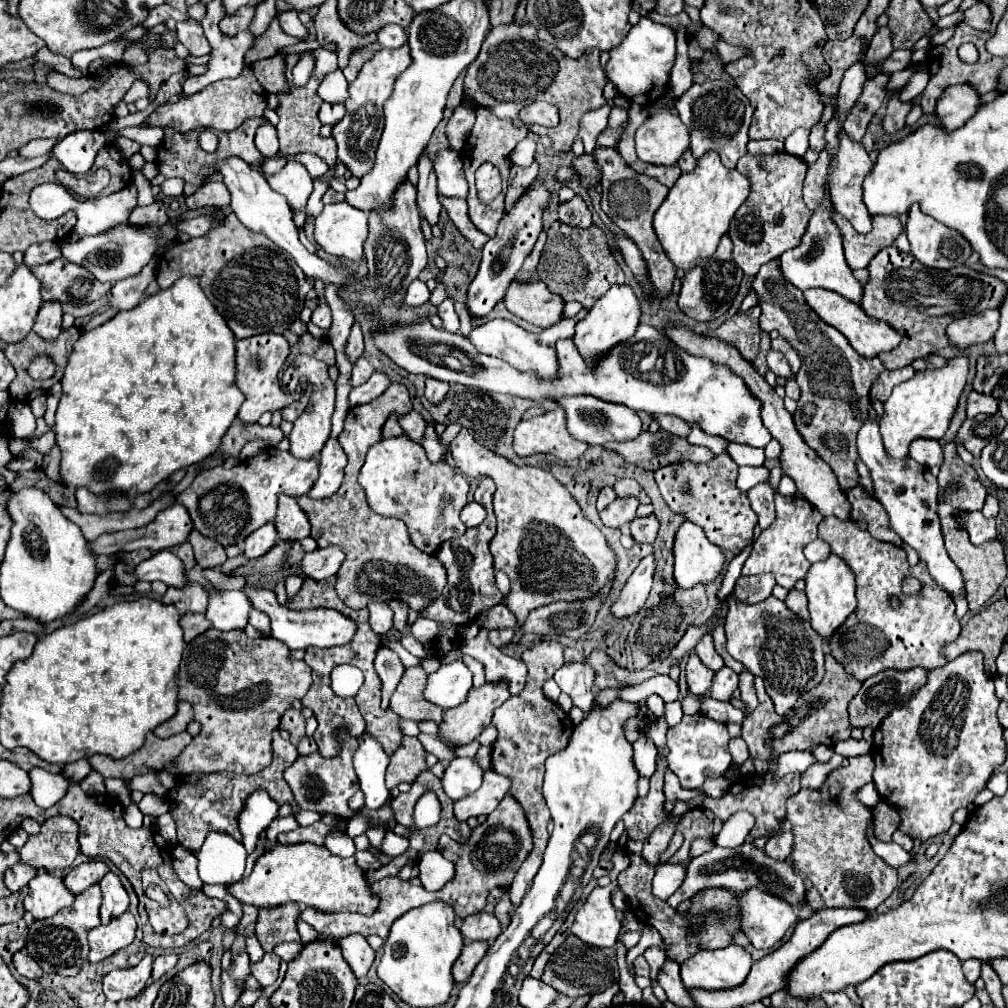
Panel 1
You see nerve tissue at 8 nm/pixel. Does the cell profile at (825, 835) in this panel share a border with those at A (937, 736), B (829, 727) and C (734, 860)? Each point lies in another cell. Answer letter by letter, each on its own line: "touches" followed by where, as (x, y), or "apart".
A: touches (874, 766)
B: apart
C: touches (798, 871)

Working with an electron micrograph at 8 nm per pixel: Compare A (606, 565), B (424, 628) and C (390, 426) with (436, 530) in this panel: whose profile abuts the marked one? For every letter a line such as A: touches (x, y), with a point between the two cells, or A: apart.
A: touches (462, 473)
B: apart
C: touches (393, 437)

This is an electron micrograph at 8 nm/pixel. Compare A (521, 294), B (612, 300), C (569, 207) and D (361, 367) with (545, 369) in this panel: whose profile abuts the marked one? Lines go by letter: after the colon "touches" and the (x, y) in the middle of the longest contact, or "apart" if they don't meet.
A: touches (554, 324)
B: touches (574, 326)
C: apart
D: apart

